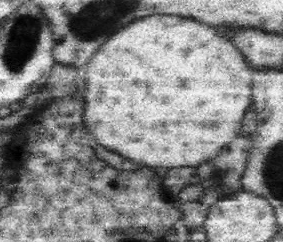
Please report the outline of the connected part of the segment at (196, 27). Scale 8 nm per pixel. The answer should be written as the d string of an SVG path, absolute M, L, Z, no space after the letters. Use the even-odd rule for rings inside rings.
M142 16L133 22L127 23L124 28L115 32L114 36L111 36L105 44L99 47L99 50L94 55L91 55L91 58L86 62L87 80L85 80L85 98L87 98L87 112L85 112L85 124L87 124L89 132L97 138L99 144L105 144L105 146L117 150L119 154L127 154L127 158L129 160L135 160L137 164L157 166L157 168L183 168L183 166L199 166L201 162L215 158L217 154L223 152L223 148L229 142L233 142L235 138L241 136L243 116L247 114L247 110L251 108L251 102L253 102L252 65L250 62L247 62L245 54L241 54L227 40L227 36L217 30L216 26L193 22L193 20L184 16ZM223 110L225 110L225 134L201 134L201 132L209 132L209 130L203 130L205 126L209 126L209 124L215 126L219 120L223 120Z

